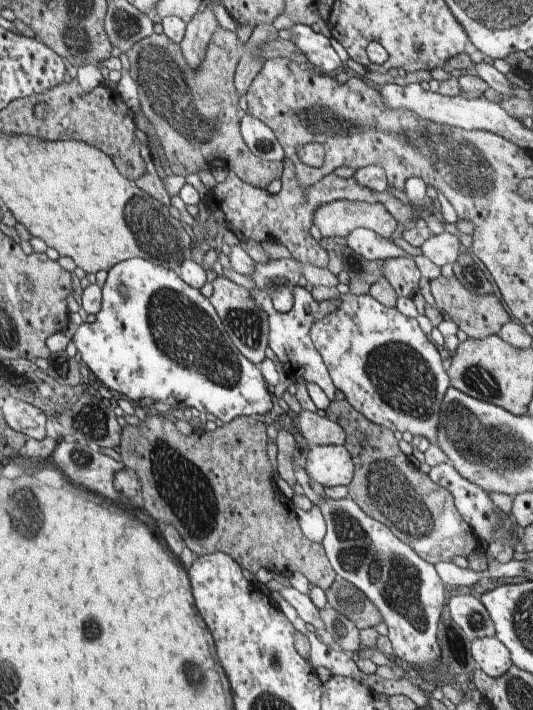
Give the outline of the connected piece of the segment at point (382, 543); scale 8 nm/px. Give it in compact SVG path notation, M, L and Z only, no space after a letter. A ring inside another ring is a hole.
M326 496L320 499L318 508L322 510L327 524L327 531L321 544L325 548L331 567L338 576L351 582L379 608L383 622L388 627L387 636L392 643L394 655L421 671L434 670L438 664L442 665L441 645L436 638L436 624L440 624L440 614L444 614L444 584L436 566L426 562L409 543L396 538L389 526L371 517L349 496L343 499Z

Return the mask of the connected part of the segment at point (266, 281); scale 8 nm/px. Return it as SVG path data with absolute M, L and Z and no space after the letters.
M268 259L265 263L254 263L253 271L246 275L255 284L255 290L269 294L274 308L281 313L288 312L294 304L294 292L299 278L312 286L332 287L335 278L329 269L321 269L296 259Z

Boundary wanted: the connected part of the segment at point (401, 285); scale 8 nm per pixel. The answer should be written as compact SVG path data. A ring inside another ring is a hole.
M410 255L391 257L385 260L383 268L384 278L392 285L398 297L413 297L420 288L418 281L421 272L418 265Z

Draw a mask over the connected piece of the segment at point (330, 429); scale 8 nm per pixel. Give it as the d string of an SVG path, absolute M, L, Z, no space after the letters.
M303 409L298 416L300 426L296 430L308 446L342 445L346 440L345 430L328 417Z

